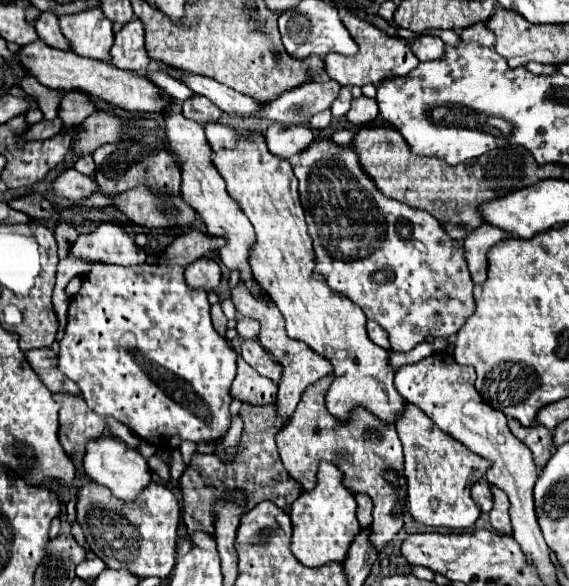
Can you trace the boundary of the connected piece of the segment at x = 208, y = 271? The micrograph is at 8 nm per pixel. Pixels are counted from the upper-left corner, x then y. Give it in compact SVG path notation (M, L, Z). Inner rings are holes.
M201 257L185 269L185 281L193 289L213 291L213 289L217 289L219 281L221 281L221 269L213 259Z

